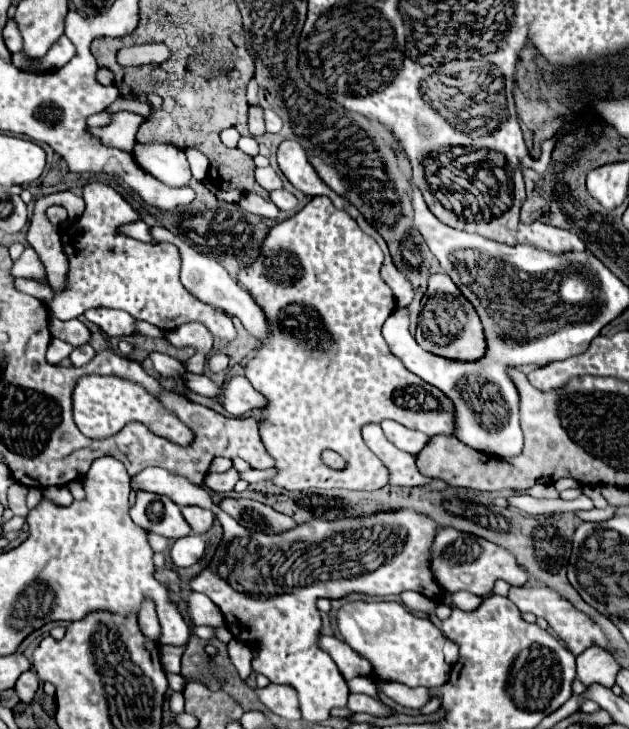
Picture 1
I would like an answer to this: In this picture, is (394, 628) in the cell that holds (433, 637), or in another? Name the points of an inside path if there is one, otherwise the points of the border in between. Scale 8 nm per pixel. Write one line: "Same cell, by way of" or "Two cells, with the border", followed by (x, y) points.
Same cell, by way of (413, 638)

